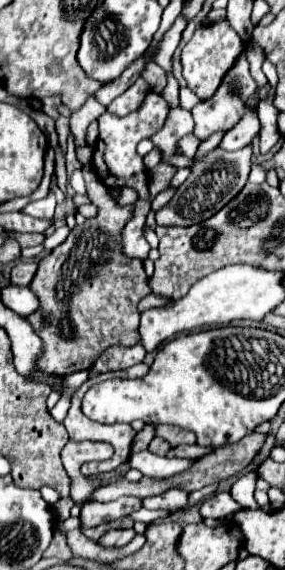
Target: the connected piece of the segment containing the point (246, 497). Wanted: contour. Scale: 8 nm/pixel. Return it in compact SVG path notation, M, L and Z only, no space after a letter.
M247 472L231 486L229 494L233 496L235 502L241 504L241 508L259 508L254 499L255 480L257 480L257 476L253 472Z

